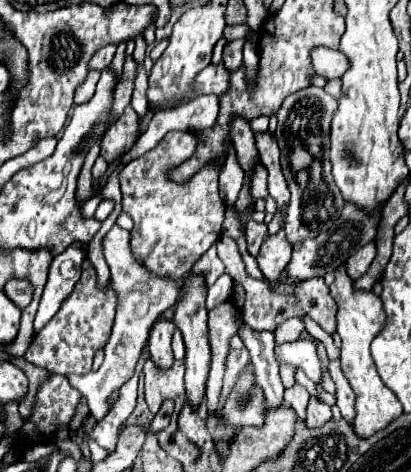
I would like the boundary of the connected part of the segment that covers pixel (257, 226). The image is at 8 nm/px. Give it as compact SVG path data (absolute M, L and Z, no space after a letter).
M250 219L250 221L246 223L246 241L248 241L248 251L250 251L250 255L258 255L266 231L268 231L268 229L266 229L266 223L256 223L254 219Z

